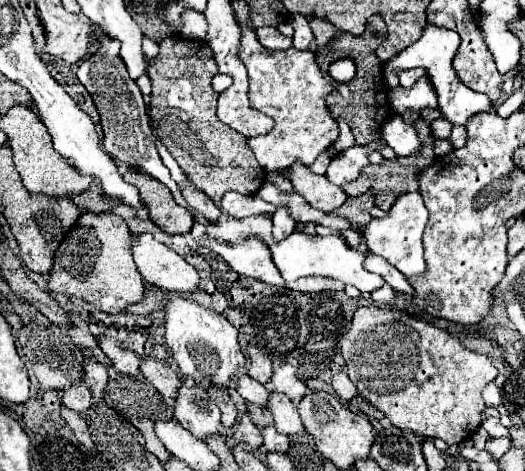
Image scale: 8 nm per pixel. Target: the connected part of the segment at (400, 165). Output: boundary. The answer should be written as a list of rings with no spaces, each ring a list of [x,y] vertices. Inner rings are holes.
[[[424,118],[418,120],[416,130],[418,130],[422,142],[426,142],[426,146],[422,146],[422,154],[416,154],[416,156],[412,156],[412,158],[402,158],[402,156],[400,156],[400,158],[396,158],[396,160],[384,160],[382,164],[368,164],[366,170],[362,170],[360,178],[354,180],[354,182],[348,182],[346,186],[342,186],[342,190],[344,190],[348,196],[360,196],[360,194],[364,194],[366,190],[372,188],[372,190],[374,190],[374,198],[376,198],[374,202],[376,202],[376,206],[378,206],[380,210],[390,210],[392,204],[398,200],[400,194],[418,190],[416,170],[418,170],[420,166],[430,166],[430,162],[434,162],[434,152],[432,152],[432,148],[434,148],[434,138],[432,138],[432,134],[430,134],[430,124],[428,124]]]

